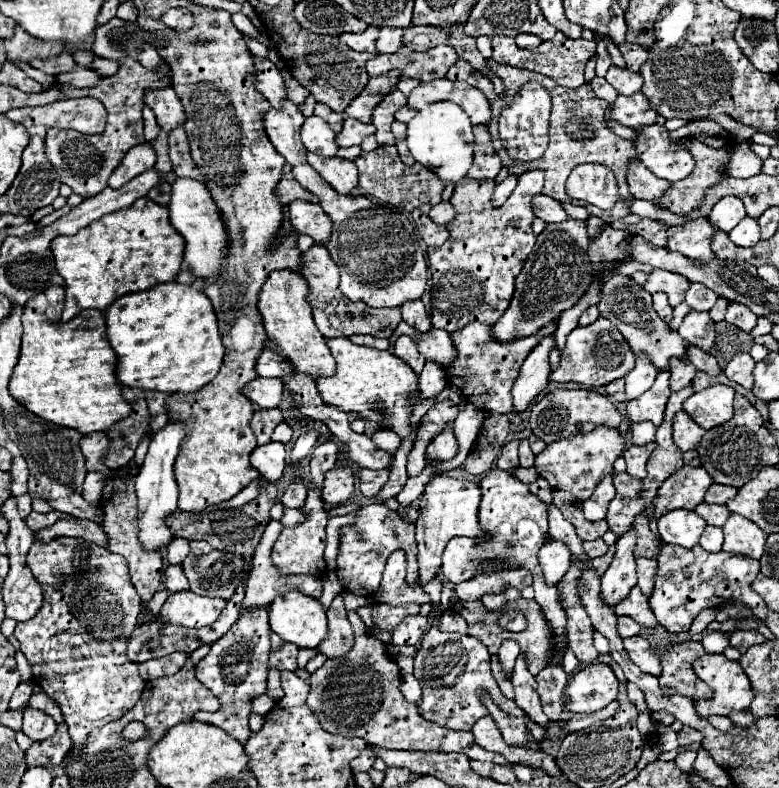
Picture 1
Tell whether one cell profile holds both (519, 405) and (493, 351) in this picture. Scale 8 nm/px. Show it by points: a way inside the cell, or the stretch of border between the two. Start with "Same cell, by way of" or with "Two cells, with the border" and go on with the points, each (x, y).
Two cells, with the border (512, 410), (511, 390), (523, 362), (543, 341), (543, 338), (546, 338), (548, 335), (554, 335)

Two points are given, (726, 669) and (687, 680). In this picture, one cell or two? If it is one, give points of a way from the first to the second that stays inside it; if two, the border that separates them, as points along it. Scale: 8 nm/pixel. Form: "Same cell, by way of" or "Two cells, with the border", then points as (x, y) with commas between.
Two cells, with the border (693, 699), (710, 700), (714, 696), (713, 689), (695, 674), (692, 667), (693, 662), (699, 656), (703, 656), (706, 653)

